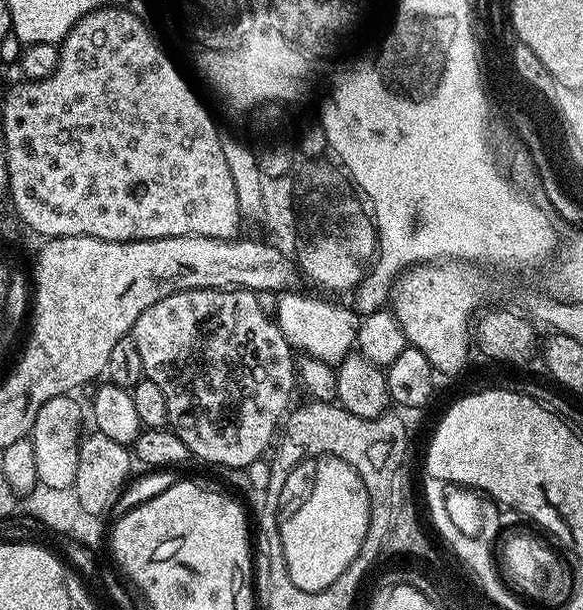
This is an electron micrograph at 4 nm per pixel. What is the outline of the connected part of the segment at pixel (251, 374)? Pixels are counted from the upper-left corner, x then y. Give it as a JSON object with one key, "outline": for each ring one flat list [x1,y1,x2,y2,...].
{"outline":[[188,289,167,295,167,299,159,299,159,303,151,303,139,319,135,319,131,336,135,339,135,347,139,347,139,356,143,358,144,380,156,383,163,390,163,400,167,402,167,425,183,443,187,443,190,454,201,461,210,461,213,465,226,465,229,469,244,470,253,461,260,461,266,456,265,448,272,446,275,434,290,408,289,400,293,397,293,381,295,385,295,353,284,335,280,333,276,320,265,314,261,306,262,298,247,289]]}

